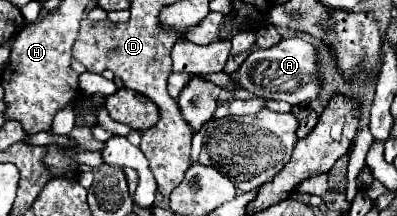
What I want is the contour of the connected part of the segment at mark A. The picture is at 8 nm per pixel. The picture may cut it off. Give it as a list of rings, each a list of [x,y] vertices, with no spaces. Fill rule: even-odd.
[[[285,38],[271,48],[257,48],[237,70],[237,80],[241,88],[259,98],[285,100],[293,106],[309,104],[319,92],[315,48],[309,42],[301,42],[301,38]]]

